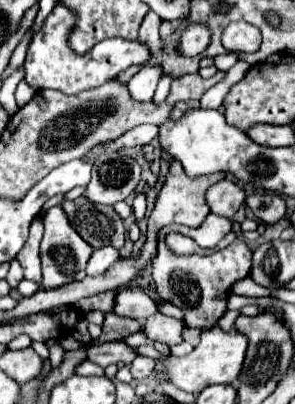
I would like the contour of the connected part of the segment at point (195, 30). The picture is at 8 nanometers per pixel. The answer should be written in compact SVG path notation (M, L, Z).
M202 22L188 24L182 30L182 36L180 36L180 42L178 42L178 52L182 56L198 56L208 48L210 36L212 36L212 32L206 24L202 24Z

